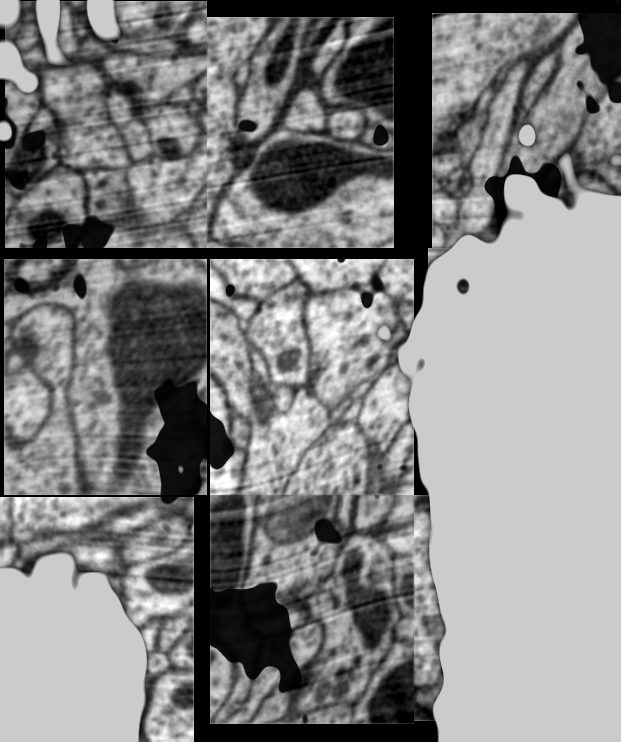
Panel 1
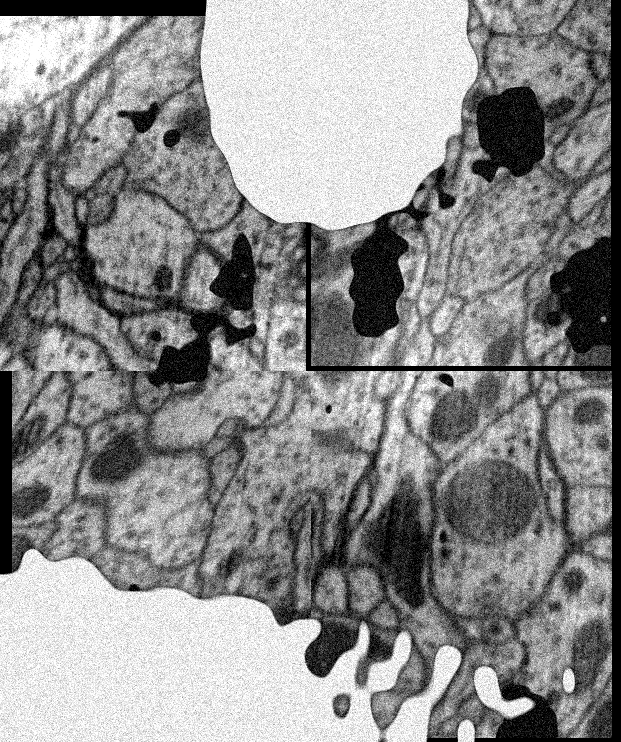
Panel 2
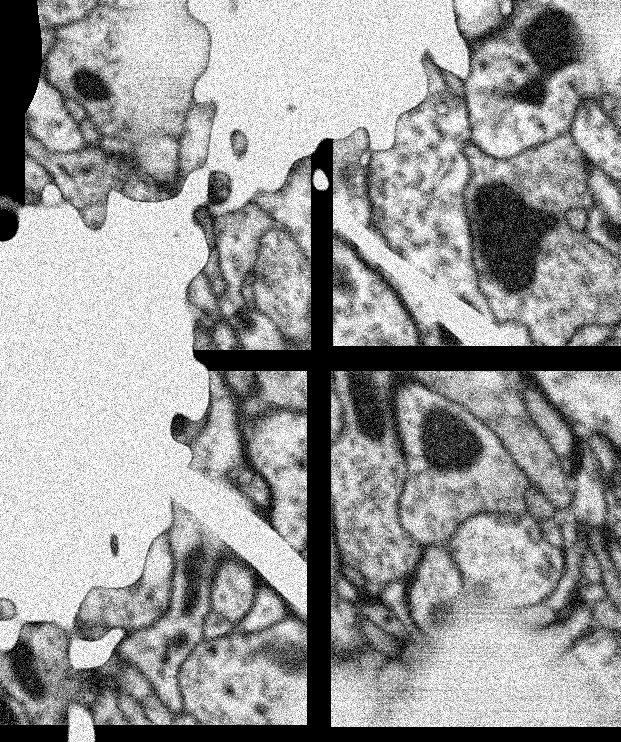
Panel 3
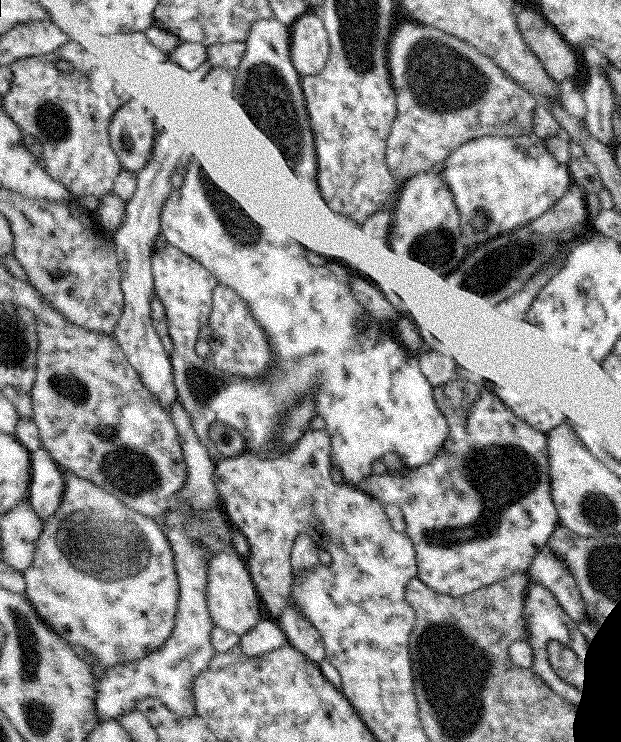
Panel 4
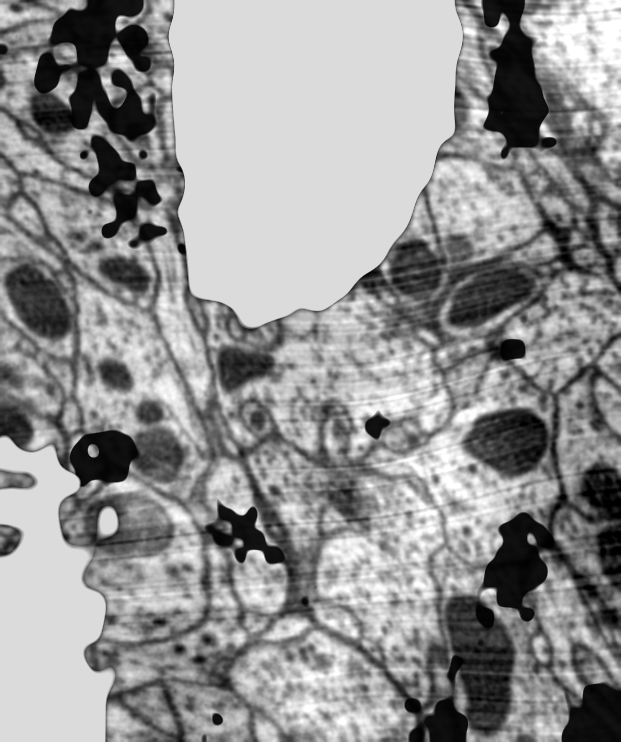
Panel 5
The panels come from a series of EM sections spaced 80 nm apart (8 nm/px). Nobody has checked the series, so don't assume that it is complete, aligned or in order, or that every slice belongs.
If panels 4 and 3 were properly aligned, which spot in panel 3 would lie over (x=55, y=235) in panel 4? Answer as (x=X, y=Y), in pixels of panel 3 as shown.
(x=99, y=188)

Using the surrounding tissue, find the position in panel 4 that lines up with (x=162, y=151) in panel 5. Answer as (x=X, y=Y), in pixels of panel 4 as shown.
(x=144, y=169)

